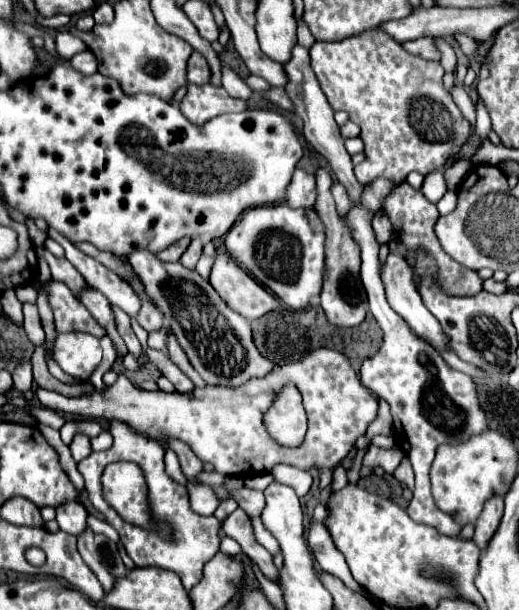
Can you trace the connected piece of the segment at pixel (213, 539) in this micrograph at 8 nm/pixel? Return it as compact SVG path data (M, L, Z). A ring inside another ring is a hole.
M107 422L109 432L115 438L115 444L105 450L105 452L93 452L89 458L81 460L77 464L81 476L85 478L85 490L89 496L89 502L93 504L95 510L103 512L107 516L107 522L119 532L121 542L125 544L127 554L131 556L131 560L135 562L135 566L159 566L159 568L167 568L173 570L175 574L179 574L185 590L191 590L195 584L199 584L199 580L203 578L203 566L213 558L215 552L219 552L219 530L221 530L221 522L215 516L201 516L197 512L191 510L189 504L189 494L187 488L181 486L179 482L175 482L173 478L167 476L165 472L165 464L163 464L163 444L147 438L145 434L139 434L135 428L127 426L127 422ZM117 460L131 460L135 464L141 466L141 470L145 472L145 480L147 480L147 488L149 488L149 502L151 502L151 510L155 514L155 518L163 518L165 522L171 524L173 528L173 540L161 540L157 534L147 532L139 526L127 524L103 498L101 494L101 472L109 462L117 462Z

